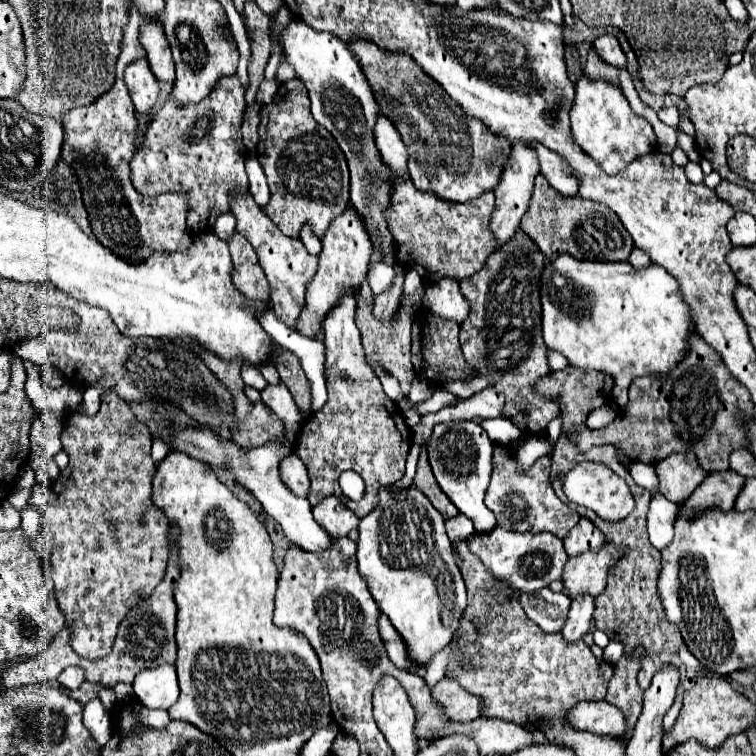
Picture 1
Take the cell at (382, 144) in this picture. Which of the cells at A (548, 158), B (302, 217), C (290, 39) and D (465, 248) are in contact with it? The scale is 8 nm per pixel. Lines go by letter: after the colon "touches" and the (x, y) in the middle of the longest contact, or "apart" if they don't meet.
A: apart
B: apart
C: touches (377, 148)
D: touches (399, 173)

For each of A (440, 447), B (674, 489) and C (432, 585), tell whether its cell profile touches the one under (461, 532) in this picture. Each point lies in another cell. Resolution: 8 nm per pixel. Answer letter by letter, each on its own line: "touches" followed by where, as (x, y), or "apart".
A: touches (470, 519)
B: apart
C: touches (452, 544)

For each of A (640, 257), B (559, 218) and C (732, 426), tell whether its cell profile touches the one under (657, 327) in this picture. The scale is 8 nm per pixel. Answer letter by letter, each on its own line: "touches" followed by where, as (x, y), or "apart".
A: touches (637, 267)
B: touches (586, 259)
C: touches (656, 372)

